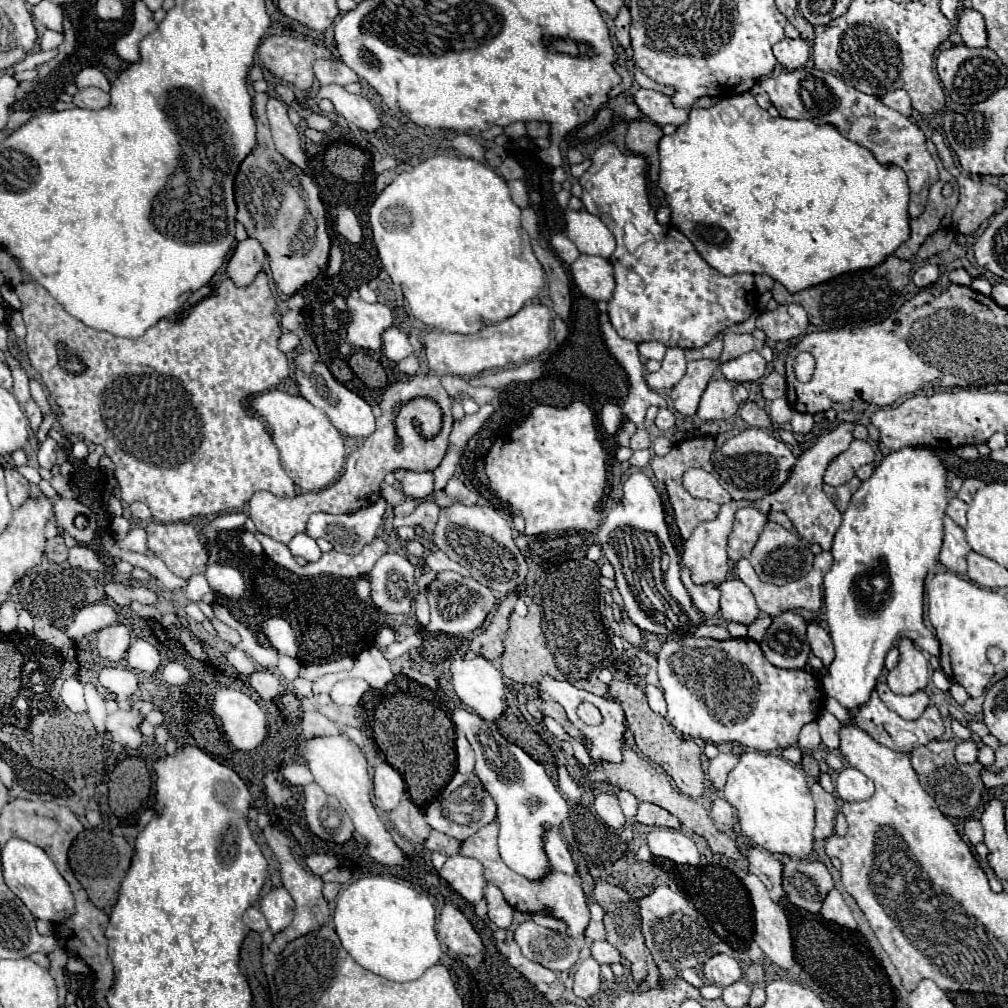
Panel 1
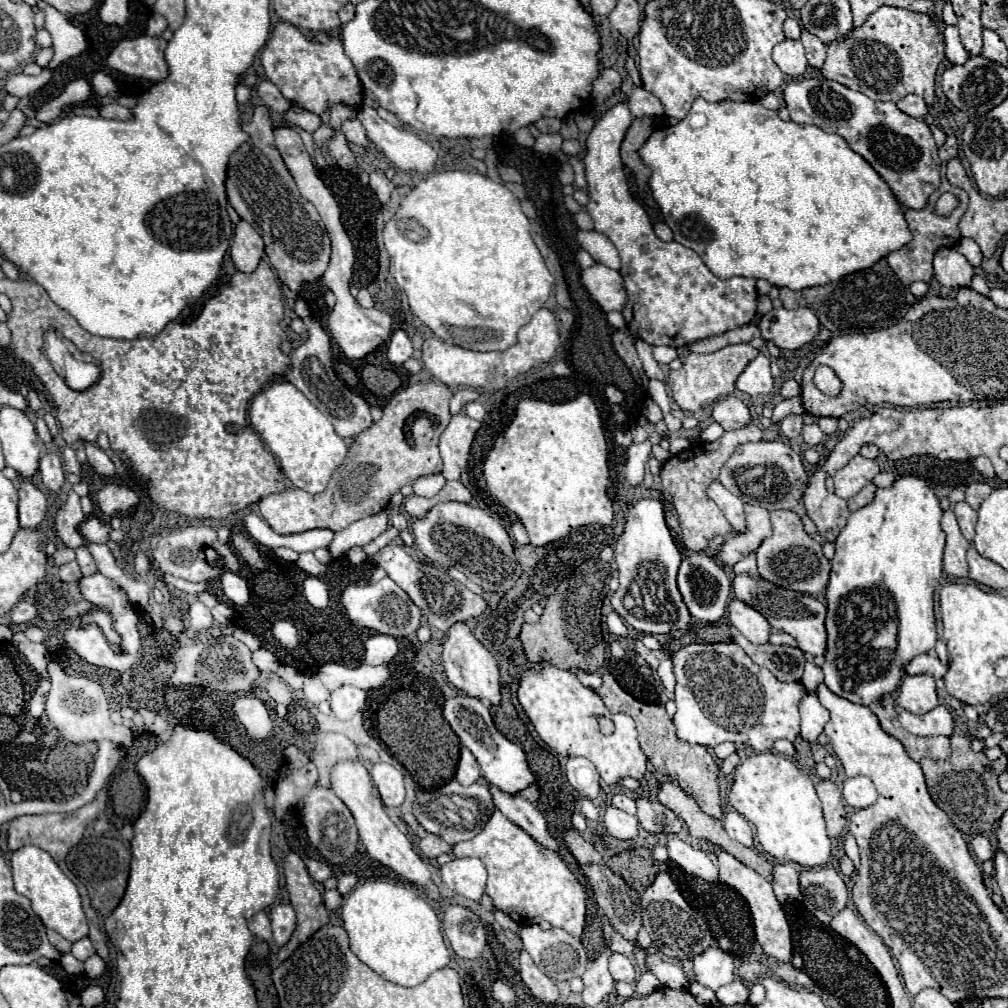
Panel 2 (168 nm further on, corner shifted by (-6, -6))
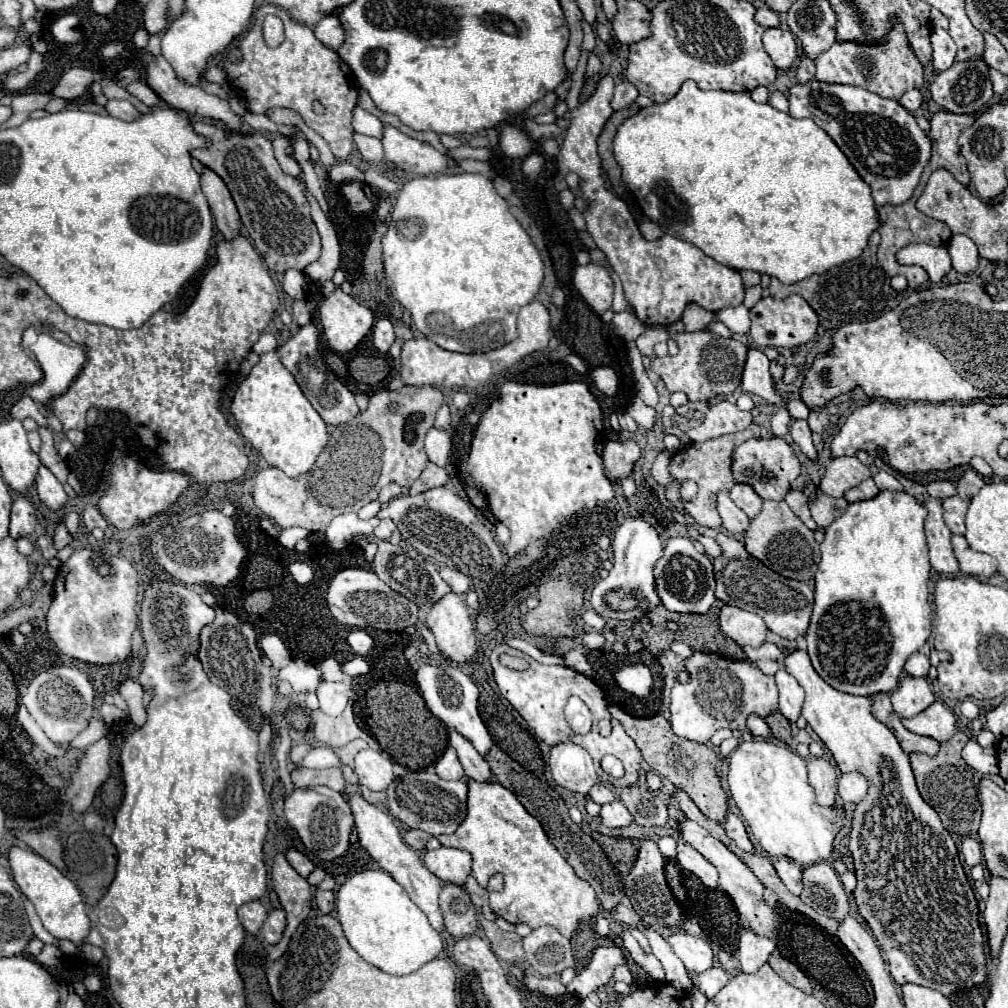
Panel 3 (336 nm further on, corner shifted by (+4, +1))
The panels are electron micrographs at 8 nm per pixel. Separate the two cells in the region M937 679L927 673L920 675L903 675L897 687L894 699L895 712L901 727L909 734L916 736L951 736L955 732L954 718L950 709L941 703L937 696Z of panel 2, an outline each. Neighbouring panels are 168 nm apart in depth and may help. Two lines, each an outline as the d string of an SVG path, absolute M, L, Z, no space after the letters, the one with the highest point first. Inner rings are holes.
M927 673L920 675L903 675L897 687L894 703L912 714L921 715L940 705L937 696L937 679Z
M894 703L894 705L901 727L909 734L916 736L951 736L955 732L955 722L950 709L942 703L921 715L912 714L905 708L901 708L897 703Z

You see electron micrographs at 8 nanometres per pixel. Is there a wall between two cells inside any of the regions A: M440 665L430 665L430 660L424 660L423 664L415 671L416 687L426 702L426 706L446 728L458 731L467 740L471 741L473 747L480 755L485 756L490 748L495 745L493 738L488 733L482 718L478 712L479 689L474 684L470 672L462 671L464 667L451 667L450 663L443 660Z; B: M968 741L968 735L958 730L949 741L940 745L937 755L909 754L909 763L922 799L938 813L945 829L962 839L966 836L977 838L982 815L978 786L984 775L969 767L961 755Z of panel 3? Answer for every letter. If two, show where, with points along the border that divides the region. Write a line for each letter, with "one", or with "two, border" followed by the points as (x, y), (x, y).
A: one
B: one

